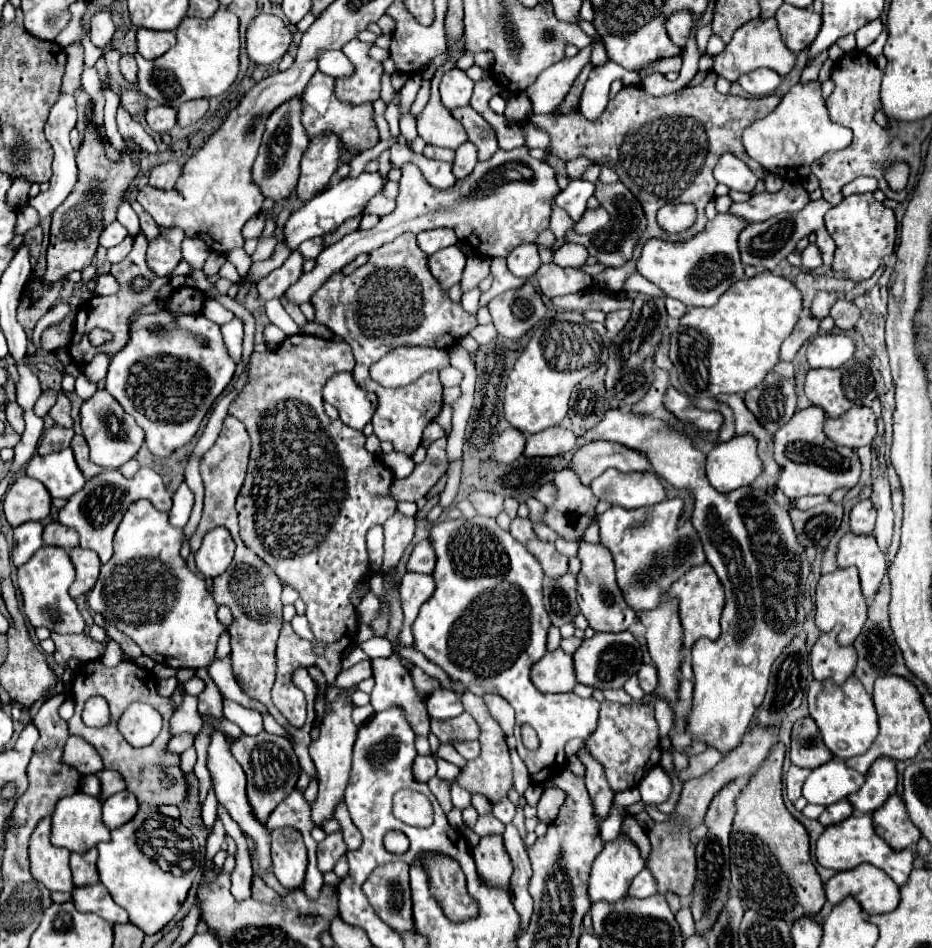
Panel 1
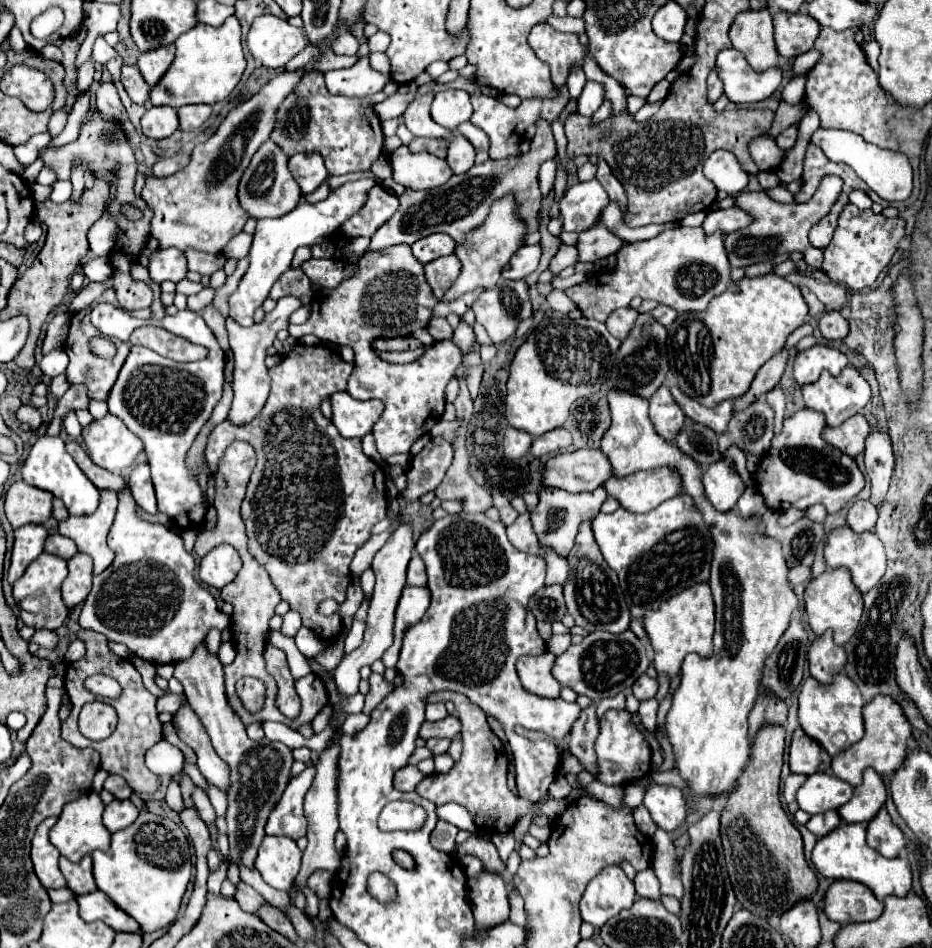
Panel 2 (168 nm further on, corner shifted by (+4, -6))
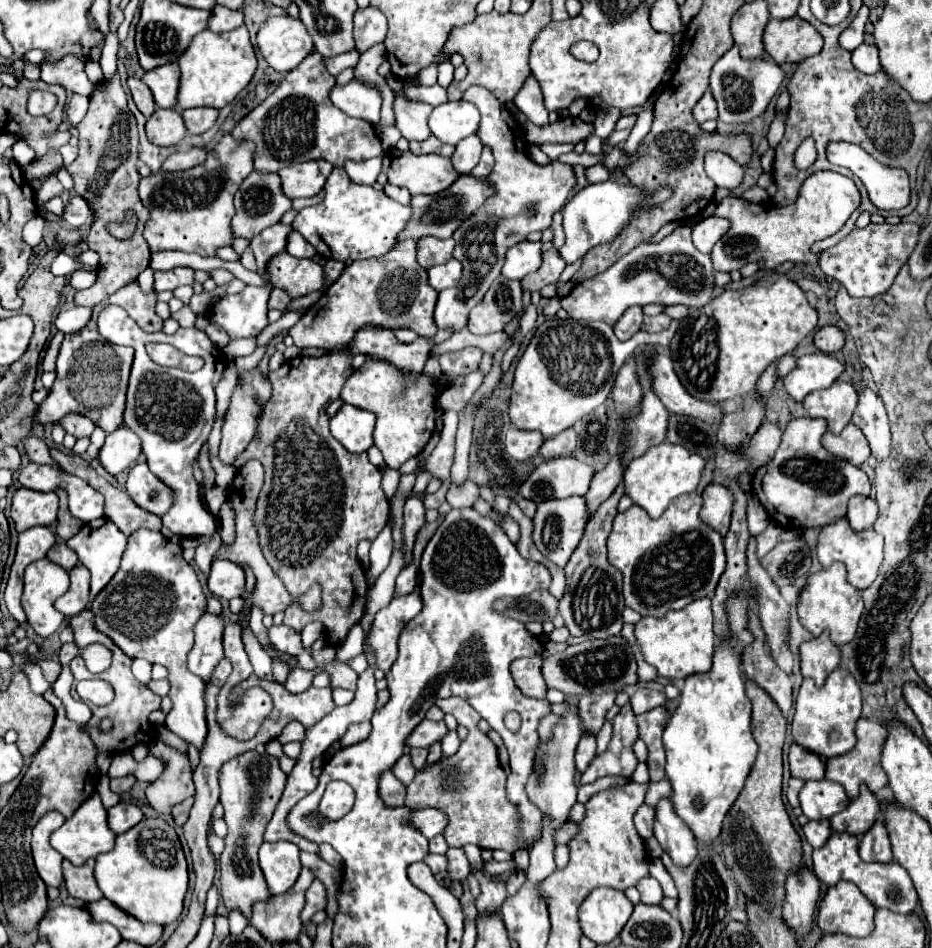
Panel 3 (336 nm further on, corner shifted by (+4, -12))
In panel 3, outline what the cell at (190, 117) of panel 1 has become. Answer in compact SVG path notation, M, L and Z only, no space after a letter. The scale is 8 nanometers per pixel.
M189 108L189 110L183 110L181 116L187 124L189 134L203 134L215 124L219 110L215 110L215 108Z

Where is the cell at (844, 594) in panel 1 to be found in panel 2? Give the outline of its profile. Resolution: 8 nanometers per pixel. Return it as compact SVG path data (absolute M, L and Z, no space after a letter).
M835 568L813 578L805 588L805 612L809 626L817 636L821 636L825 630L833 630L835 644L843 646L855 634L863 612L863 596L859 594L859 590L855 590L851 572L847 568Z

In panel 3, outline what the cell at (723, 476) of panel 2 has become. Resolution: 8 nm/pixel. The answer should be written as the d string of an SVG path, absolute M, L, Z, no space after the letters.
M709 484L705 488L701 520L721 536L727 534L731 520L731 492L727 492L727 486Z

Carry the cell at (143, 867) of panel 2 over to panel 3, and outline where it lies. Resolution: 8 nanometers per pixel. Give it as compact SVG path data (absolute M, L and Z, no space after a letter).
M143 818L131 832L117 836L111 852L97 856L95 880L107 900L141 922L165 926L177 920L187 892L187 862L175 830L161 818Z

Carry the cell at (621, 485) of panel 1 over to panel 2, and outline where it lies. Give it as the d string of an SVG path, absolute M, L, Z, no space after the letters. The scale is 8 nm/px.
M641 470L623 478L609 478L603 488L625 510L649 512L679 494L679 476L673 470Z

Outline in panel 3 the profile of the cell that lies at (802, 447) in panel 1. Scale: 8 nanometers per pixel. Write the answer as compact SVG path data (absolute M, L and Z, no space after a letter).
M795 418L787 424L781 444L773 460L755 472L753 492L767 510L769 518L783 528L815 528L847 514L847 502L855 494L869 496L871 484L867 474L835 458L821 446L821 436L827 430L823 418Z

